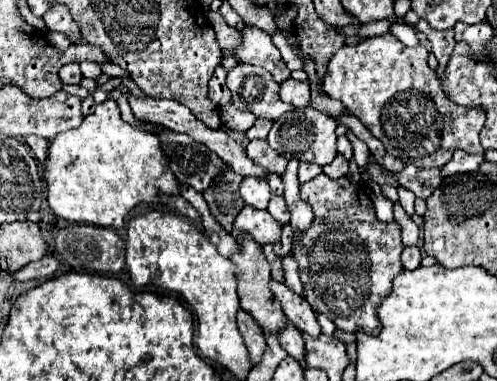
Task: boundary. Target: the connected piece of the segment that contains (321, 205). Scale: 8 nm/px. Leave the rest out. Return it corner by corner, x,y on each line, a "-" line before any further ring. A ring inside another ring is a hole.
319,174
317,178
301,184
299,196
305,202
309,202
315,212
311,228
295,244
295,260
299,264
307,302
315,312
329,316
335,322
335,326
345,332
367,330
371,334
379,330
379,320
375,318
375,310
379,306
379,300
391,292
393,278
403,270
399,260
403,250
399,224
397,222
385,224
377,220
367,186
353,182
349,176
333,180
325,174

